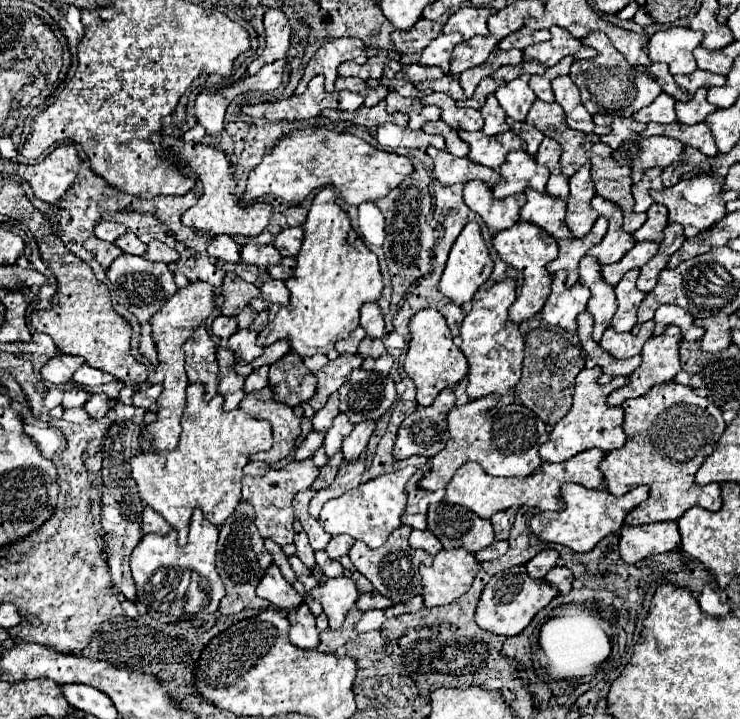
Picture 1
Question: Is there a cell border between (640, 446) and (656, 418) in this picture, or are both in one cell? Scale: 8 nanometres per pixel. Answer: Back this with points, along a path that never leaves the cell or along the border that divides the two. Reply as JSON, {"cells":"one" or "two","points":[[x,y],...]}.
{"cells":"one","points":[[649,434]]}

